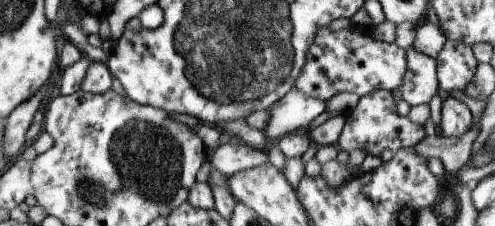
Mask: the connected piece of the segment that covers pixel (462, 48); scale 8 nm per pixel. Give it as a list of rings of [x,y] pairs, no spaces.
[[[448,39],[435,59],[438,85],[447,93],[465,91],[465,86],[473,80],[479,63],[472,46]]]

